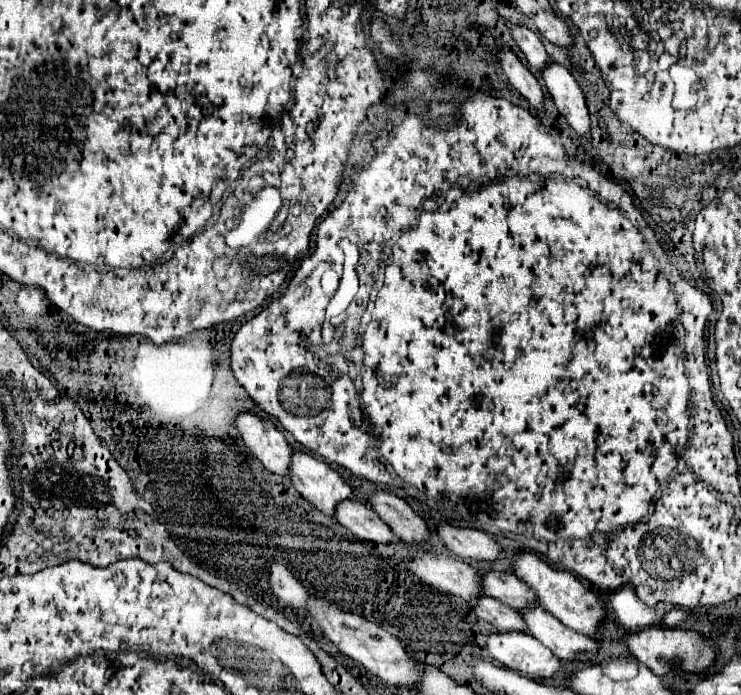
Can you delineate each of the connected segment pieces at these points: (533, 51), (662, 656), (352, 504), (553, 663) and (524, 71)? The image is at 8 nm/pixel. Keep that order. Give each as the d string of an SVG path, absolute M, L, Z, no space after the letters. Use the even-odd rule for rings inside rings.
M526 25L510 27L510 35L516 41L516 45L520 47L520 51L526 55L528 65L534 71L542 71L542 65L548 61L548 53L546 53L540 37L532 29L528 29Z
M648 627L638 633L626 633L622 637L622 645L638 659L638 663L646 665L654 675L664 675L672 671L704 671L714 661L714 645L704 641L694 631L684 629L656 629Z
M344 499L334 507L334 519L346 527L348 531L352 531L358 539L366 539L366 541L374 541L374 543L392 543L392 541L400 541L390 527L364 503L352 501L352 499Z
M522 631L488 633L486 647L494 661L526 677L552 677L562 671L560 659L532 635Z
M502 51L500 53L500 61L502 61L502 69L508 75L510 83L528 99L530 107L534 109L544 109L544 93L540 89L540 83L536 81L536 77L530 73L528 67L524 67L516 55L512 55L510 51Z

